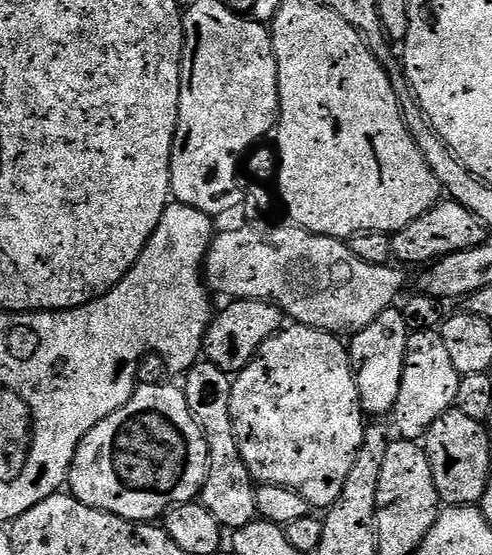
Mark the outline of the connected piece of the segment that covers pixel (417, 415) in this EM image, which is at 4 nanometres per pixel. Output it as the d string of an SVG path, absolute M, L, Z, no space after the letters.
M412 331L407 336L405 369L401 373L401 393L397 393L393 420L398 438L422 440L428 429L455 406L459 374L439 331Z

